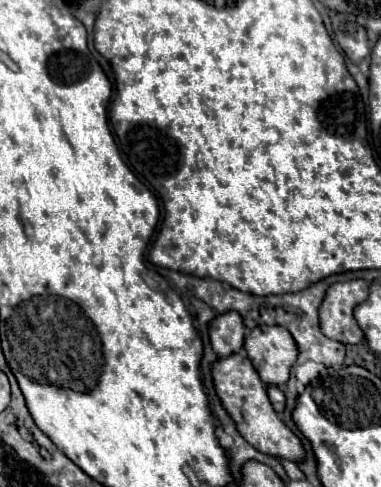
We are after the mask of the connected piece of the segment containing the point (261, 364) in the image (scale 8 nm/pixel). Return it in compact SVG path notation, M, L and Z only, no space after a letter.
M254 327L244 339L244 349L266 385L288 381L290 367L296 361L296 343L284 327Z

